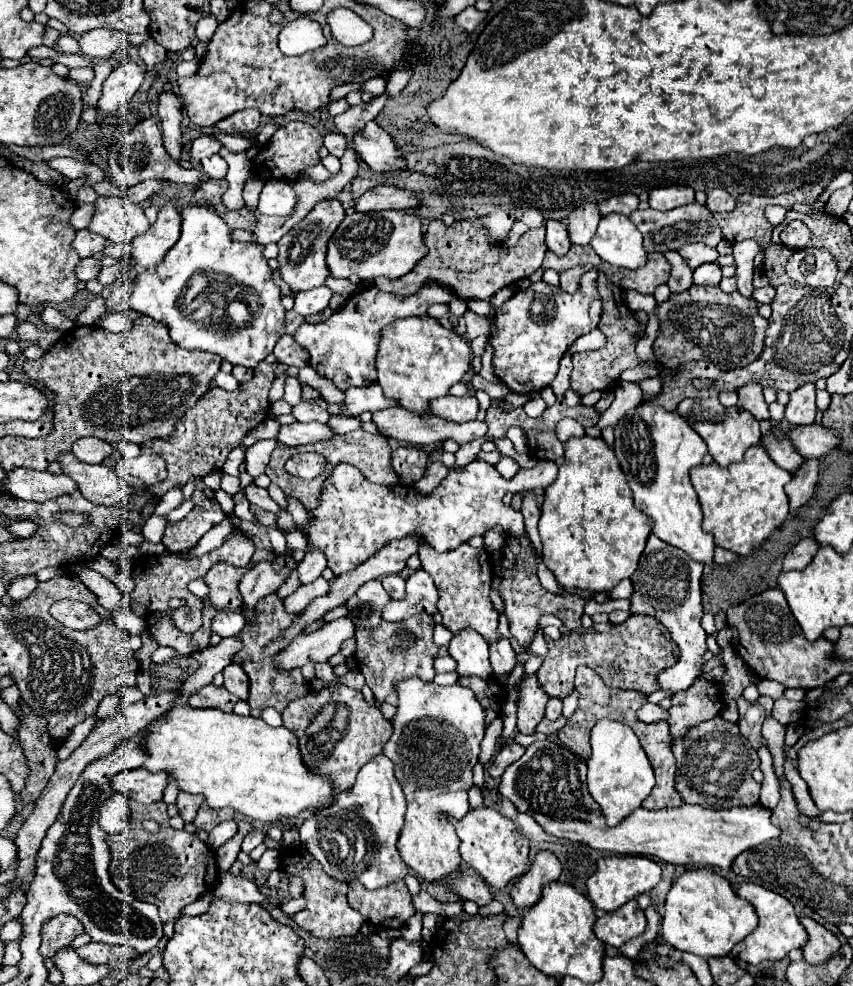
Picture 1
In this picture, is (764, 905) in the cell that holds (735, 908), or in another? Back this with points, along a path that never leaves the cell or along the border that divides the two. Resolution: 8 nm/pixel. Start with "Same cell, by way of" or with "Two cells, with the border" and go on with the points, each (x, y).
Two cells, with the border (731, 952), (736, 947), (736, 944), (739, 944), (756, 929), (759, 922), (758, 915), (752, 904), (747, 900), (741, 899), (736, 894), (735, 889)

